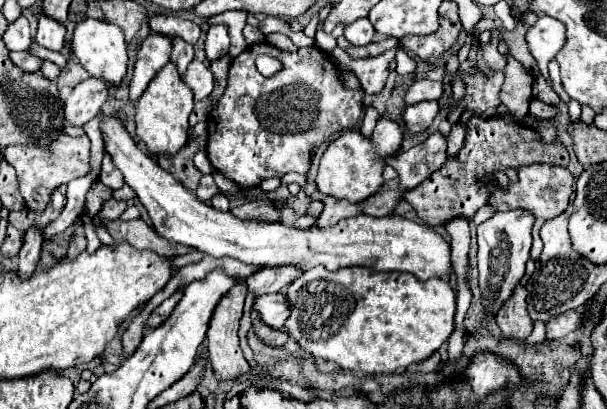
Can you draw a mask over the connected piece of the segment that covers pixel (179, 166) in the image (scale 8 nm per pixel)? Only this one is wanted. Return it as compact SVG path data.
M188 139L184 149L176 155L158 155L158 163L172 173L188 191L196 191L198 181L200 181L200 173L198 169L192 165L192 157L198 149L204 149L206 139Z

